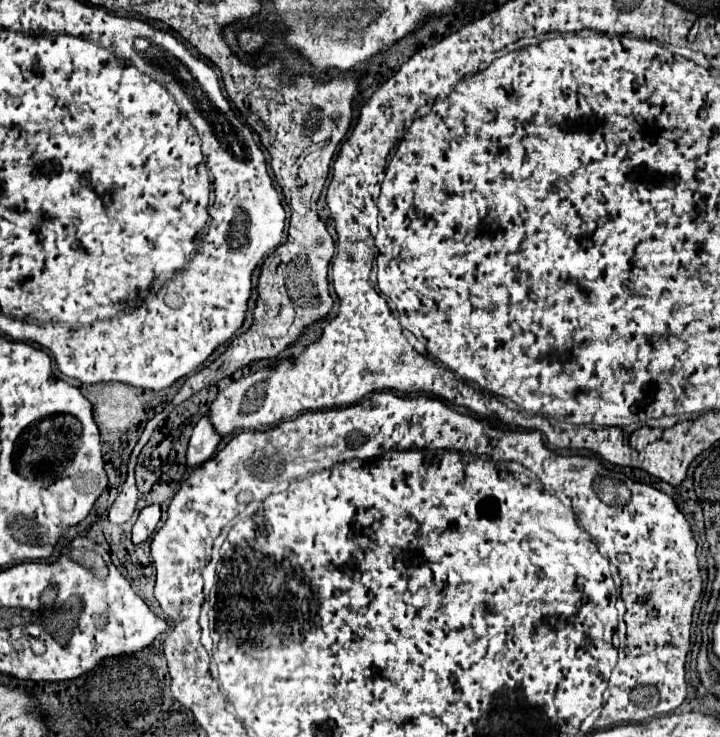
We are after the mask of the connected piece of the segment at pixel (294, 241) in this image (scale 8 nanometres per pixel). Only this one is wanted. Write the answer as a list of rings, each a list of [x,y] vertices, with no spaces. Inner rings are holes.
[[[303,203],[303,213],[291,213],[287,241],[281,243],[265,259],[265,263],[261,267],[261,275],[259,275],[259,283],[257,283],[257,295],[259,297],[257,297],[257,307],[253,311],[251,327],[245,333],[241,333],[237,339],[231,339],[225,353],[221,357],[217,357],[217,361],[213,365],[203,367],[195,375],[187,377],[183,387],[173,397],[173,401],[146,424],[139,438],[139,443],[136,443],[127,463],[127,477],[125,483],[123,483],[123,489],[121,489],[119,497],[115,499],[115,503],[109,509],[109,521],[111,523],[123,525],[131,519],[131,515],[135,511],[135,503],[139,499],[137,487],[135,487],[135,477],[133,477],[133,467],[135,467],[137,455],[139,455],[139,451],[142,451],[145,443],[149,441],[151,433],[164,423],[169,413],[177,405],[203,389],[205,381],[207,381],[207,385],[211,385],[211,383],[221,381],[223,377],[233,375],[235,371],[239,371],[243,367],[249,367],[255,361],[277,357],[283,349],[287,349],[287,347],[291,347],[299,341],[305,327],[313,325],[315,321],[325,319],[331,313],[333,299],[329,295],[327,271],[329,271],[331,257],[335,253],[335,243],[333,243],[333,237],[327,231],[325,223],[319,219],[319,213],[317,211],[307,211],[307,207],[311,207],[311,203]]]

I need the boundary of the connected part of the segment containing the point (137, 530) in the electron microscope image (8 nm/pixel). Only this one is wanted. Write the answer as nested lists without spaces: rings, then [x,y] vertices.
[[[147,505],[147,507],[139,513],[139,517],[137,517],[135,525],[133,525],[133,543],[137,545],[137,543],[145,541],[145,539],[155,531],[159,519],[161,519],[161,509],[159,509],[159,505]]]

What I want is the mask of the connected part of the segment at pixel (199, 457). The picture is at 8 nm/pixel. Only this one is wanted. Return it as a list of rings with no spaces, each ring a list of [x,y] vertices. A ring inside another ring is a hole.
[[[203,417],[195,429],[193,435],[189,439],[189,447],[187,447],[187,467],[199,467],[203,461],[211,459],[215,455],[215,449],[219,445],[219,435],[215,433],[213,425],[209,423],[207,417]]]

